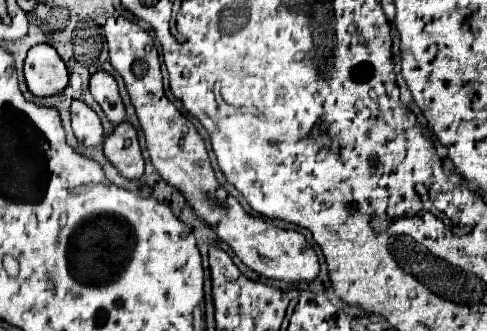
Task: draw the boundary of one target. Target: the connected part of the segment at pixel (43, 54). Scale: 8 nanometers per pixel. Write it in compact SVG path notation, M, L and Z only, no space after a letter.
M37 44L25 58L25 80L35 96L59 94L67 86L67 68L57 50L47 44Z

